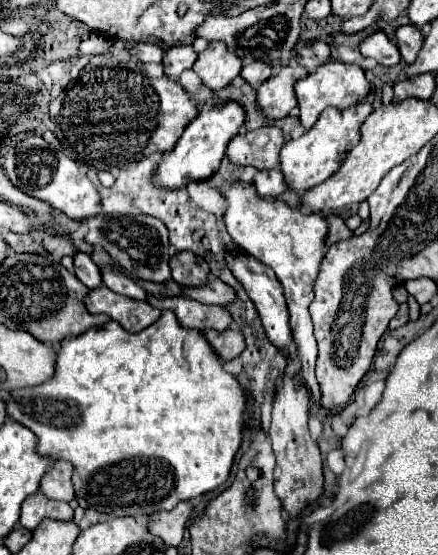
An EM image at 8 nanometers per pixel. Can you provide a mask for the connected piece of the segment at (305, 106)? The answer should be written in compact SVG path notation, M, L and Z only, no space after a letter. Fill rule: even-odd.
M341 61L323 63L321 67L317 67L317 71L313 75L307 75L305 79L297 81L297 85L295 85L295 97L297 97L297 105L299 105L299 121L305 129L311 129L315 125L315 121L319 119L319 115L327 107L345 109L345 107L357 105L367 97L367 93L369 93L369 81L365 79L365 73L359 65L345 65Z

